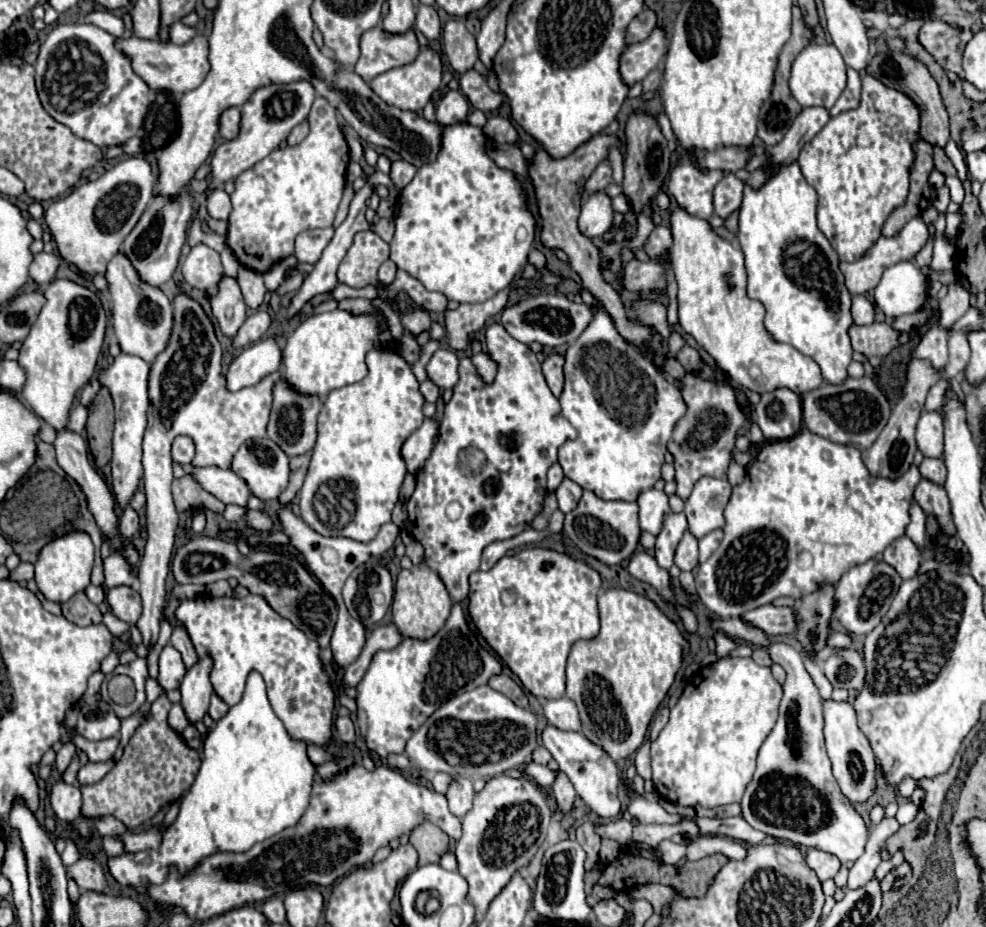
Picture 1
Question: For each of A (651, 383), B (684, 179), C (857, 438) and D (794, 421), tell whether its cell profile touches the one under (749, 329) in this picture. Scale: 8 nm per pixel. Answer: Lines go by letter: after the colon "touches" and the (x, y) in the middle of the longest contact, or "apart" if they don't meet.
A: apart
B: touches (692, 213)
C: touches (812, 389)
D: touches (780, 387)

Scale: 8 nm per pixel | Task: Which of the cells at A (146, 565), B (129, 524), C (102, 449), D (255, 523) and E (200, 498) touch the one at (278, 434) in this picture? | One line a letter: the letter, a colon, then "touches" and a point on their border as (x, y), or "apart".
A: touches (271, 406)
B: apart
C: apart
D: apart
E: apart

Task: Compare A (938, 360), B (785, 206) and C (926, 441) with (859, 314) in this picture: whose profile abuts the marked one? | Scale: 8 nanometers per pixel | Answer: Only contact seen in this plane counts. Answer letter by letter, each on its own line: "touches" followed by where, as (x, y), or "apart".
A: apart
B: touches (850, 310)
C: apart

